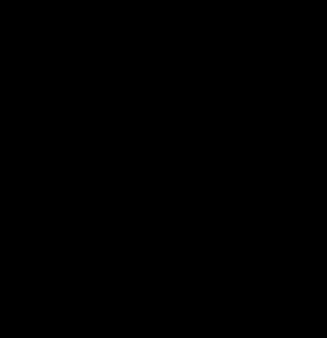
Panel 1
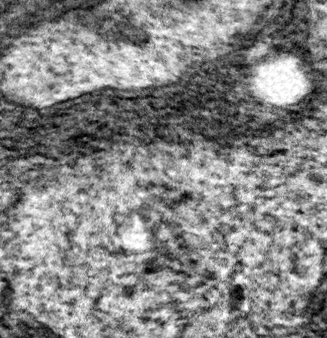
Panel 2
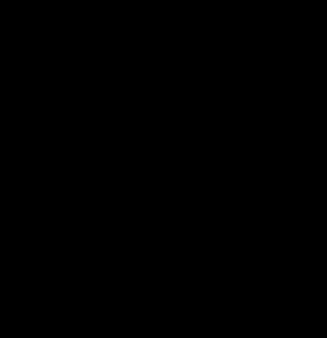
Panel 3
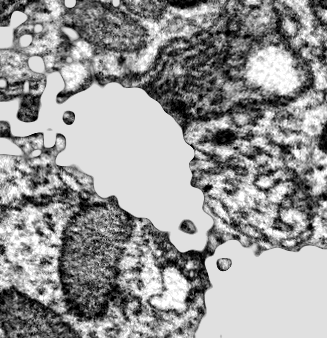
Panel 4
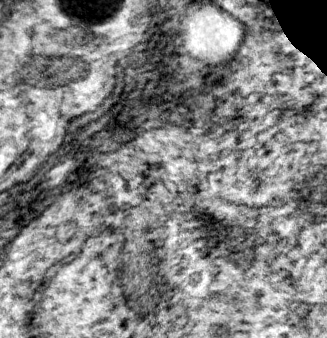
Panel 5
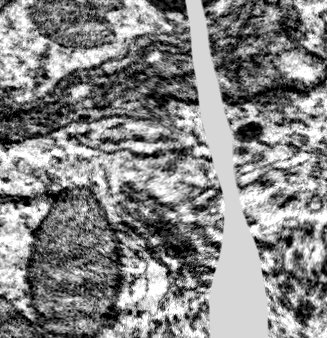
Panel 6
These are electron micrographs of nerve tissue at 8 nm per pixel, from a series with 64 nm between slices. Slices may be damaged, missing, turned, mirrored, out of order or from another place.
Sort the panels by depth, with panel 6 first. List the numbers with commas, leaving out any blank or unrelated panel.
6, 4, 5, 2

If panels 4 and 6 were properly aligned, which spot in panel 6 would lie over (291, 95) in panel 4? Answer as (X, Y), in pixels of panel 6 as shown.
(309, 92)

